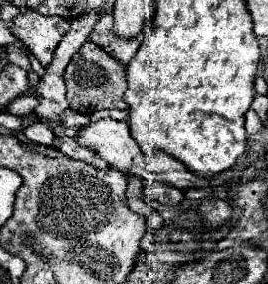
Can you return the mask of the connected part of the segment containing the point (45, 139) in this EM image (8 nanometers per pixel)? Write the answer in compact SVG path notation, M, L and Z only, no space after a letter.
M36 121L36 123L32 123L30 127L26 127L26 129L24 129L24 135L26 135L30 141L40 143L40 145L52 145L52 143L54 143L54 133L52 133L52 129L50 129L46 123L42 123L42 121Z

